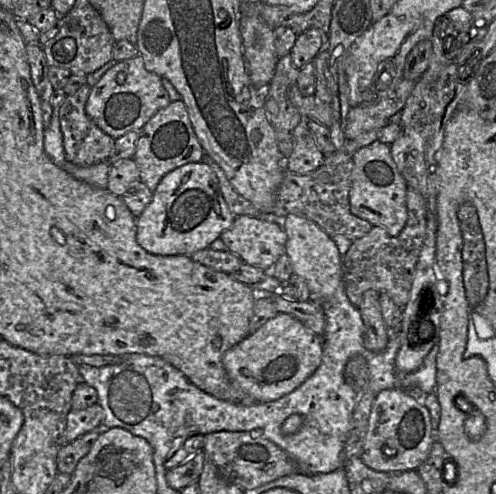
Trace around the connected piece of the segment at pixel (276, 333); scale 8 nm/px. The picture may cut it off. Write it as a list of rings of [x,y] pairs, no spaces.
[[[278,313],[222,356],[230,380],[255,402],[276,400],[301,385],[320,365],[322,338],[286,313]]]

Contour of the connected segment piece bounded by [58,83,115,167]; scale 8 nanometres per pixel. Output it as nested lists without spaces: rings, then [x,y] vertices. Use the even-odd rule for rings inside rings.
[[[85,83],[75,93],[66,95],[58,108],[65,157],[69,162],[82,167],[107,161],[115,143],[115,139],[103,132],[86,114],[85,105],[90,89],[91,87]]]

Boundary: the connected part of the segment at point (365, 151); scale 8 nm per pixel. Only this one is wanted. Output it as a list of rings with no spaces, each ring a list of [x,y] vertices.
[[[378,140],[357,150],[352,156],[353,169],[349,191],[350,211],[383,228],[390,236],[397,236],[407,221],[407,184],[392,159],[390,145]]]

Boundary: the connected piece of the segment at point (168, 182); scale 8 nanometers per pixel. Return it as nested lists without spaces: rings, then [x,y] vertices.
[[[203,160],[189,162],[168,172],[153,191],[151,202],[137,217],[137,243],[156,255],[191,255],[205,249],[235,220],[219,181]]]

